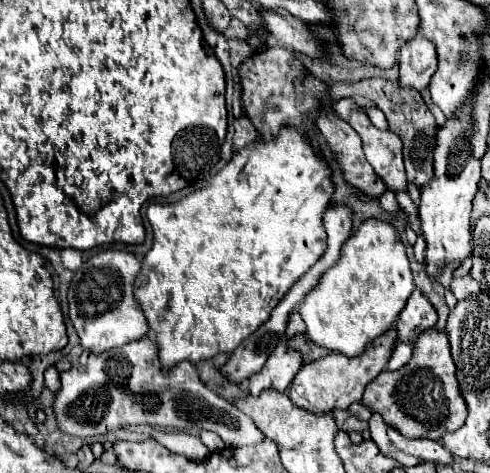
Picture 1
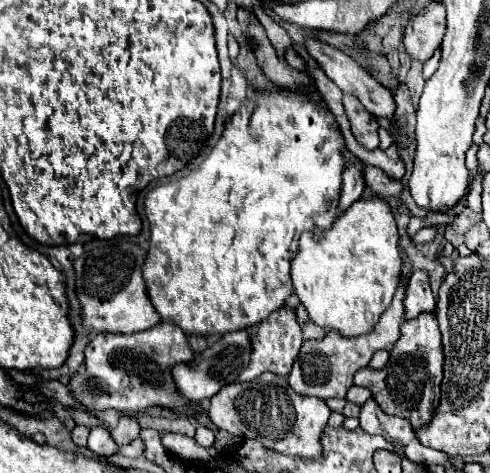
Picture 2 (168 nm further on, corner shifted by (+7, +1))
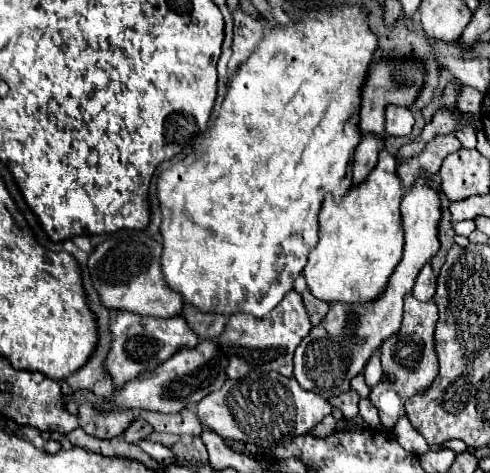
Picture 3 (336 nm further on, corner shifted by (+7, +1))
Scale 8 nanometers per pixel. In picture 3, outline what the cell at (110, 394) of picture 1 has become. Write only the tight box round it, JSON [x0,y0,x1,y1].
[106,310,198,386]

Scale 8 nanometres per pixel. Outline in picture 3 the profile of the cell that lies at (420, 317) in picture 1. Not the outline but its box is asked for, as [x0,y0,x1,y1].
[412,264,436,302]

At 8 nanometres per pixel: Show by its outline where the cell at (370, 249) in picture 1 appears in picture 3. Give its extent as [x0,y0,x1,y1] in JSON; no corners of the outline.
[304,150,404,302]

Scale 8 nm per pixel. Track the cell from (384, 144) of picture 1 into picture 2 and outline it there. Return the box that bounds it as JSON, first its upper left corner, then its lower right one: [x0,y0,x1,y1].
[344,96,380,150]

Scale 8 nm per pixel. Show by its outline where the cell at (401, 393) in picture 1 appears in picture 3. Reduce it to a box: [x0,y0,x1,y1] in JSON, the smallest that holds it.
[370,294,438,428]

